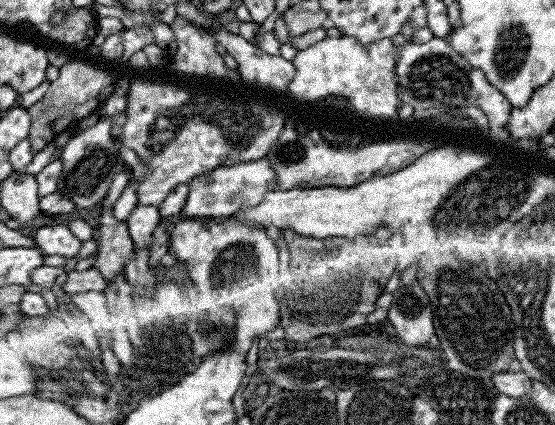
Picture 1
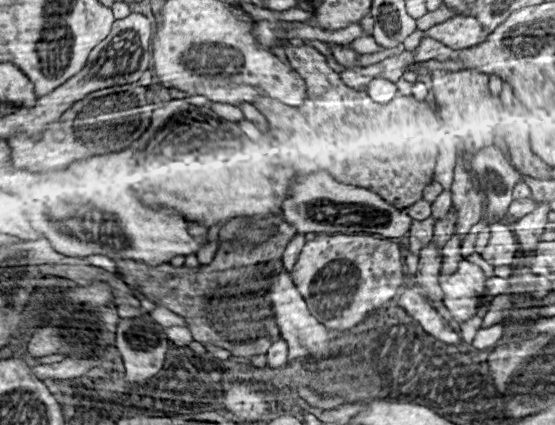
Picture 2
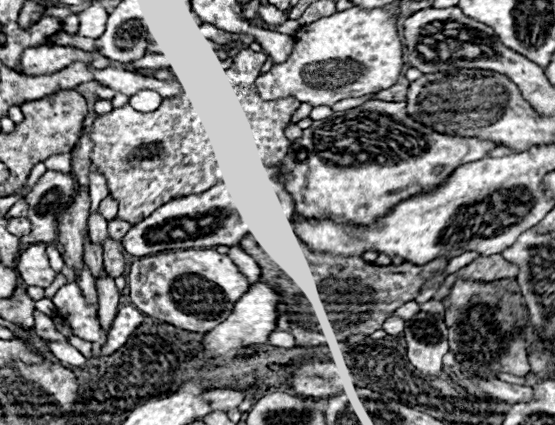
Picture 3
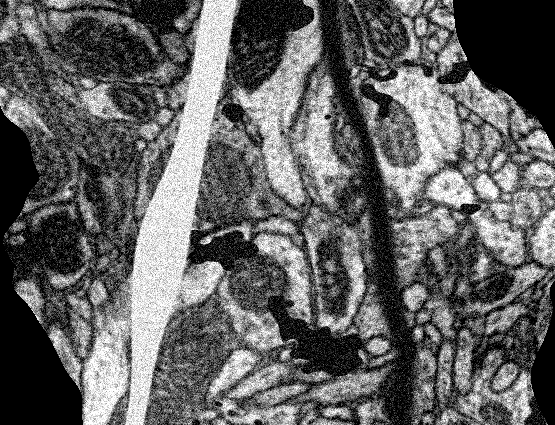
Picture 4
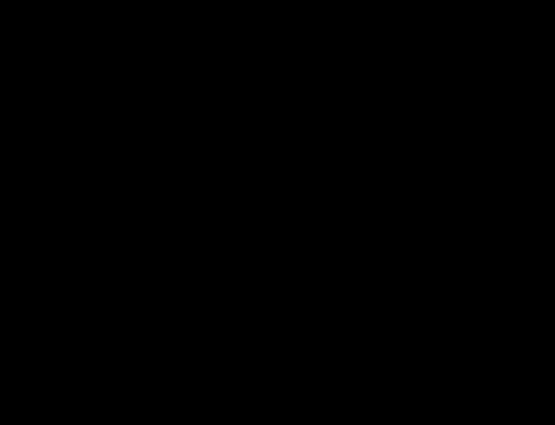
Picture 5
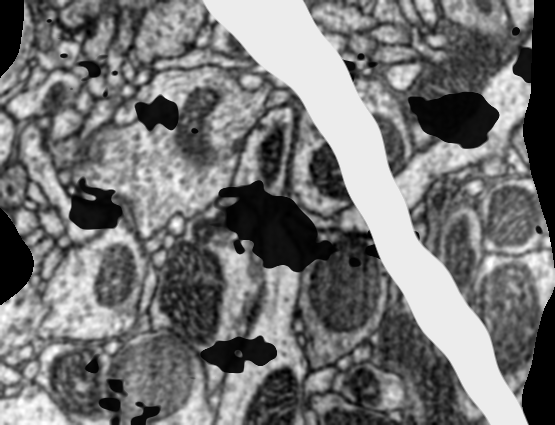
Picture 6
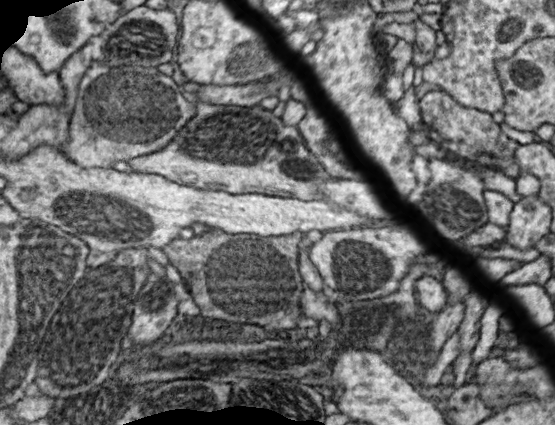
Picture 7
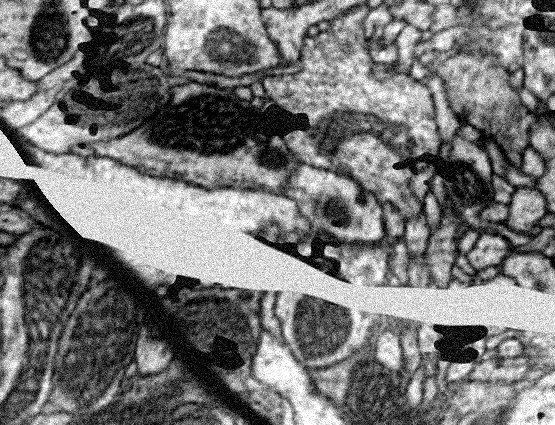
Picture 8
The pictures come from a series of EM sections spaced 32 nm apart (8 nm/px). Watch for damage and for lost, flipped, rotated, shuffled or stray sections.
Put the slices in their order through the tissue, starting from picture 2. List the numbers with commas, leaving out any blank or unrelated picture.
2, 3, 4, 6, 8, 1, 7

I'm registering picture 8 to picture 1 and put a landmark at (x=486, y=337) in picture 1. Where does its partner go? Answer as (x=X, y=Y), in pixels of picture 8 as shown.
(x=79, y=373)

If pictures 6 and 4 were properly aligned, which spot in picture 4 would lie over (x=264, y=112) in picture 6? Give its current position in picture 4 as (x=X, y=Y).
(x=355, y=319)

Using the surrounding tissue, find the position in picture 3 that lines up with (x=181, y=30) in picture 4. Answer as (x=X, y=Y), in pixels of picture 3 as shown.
(x=506, y=253)

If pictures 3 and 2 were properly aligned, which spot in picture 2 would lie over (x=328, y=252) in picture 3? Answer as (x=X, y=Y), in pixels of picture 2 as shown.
(x=246, y=250)

